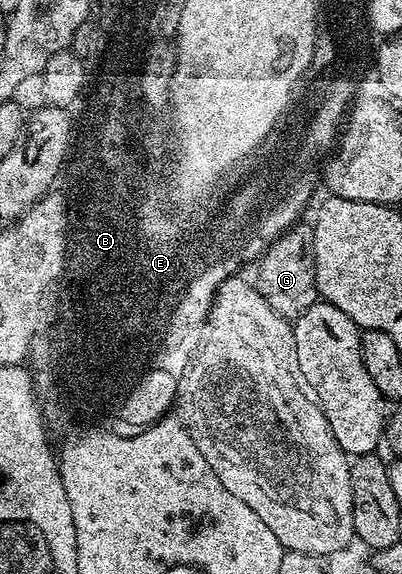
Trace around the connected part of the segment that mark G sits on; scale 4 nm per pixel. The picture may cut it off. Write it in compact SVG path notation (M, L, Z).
M298 221L286 229L266 249L256 264L257 292L265 298L267 305L275 309L284 319L295 321L311 305L318 302L317 282L315 281L315 261L313 260L313 229L308 222Z

